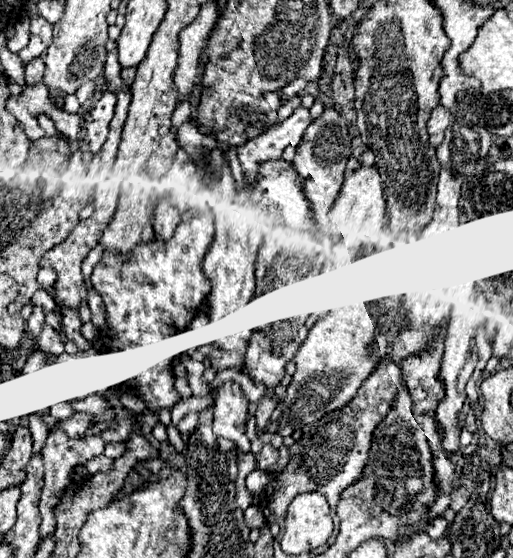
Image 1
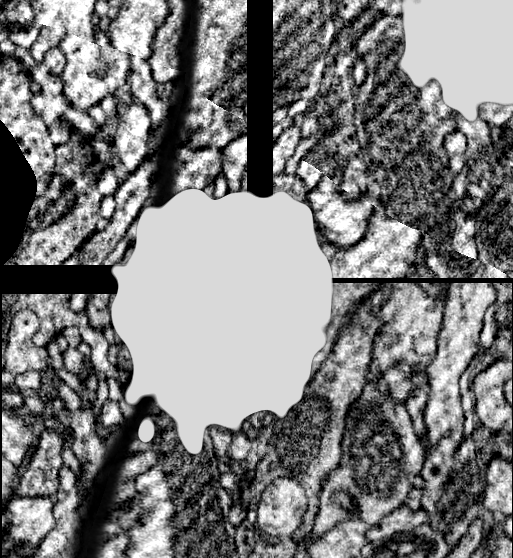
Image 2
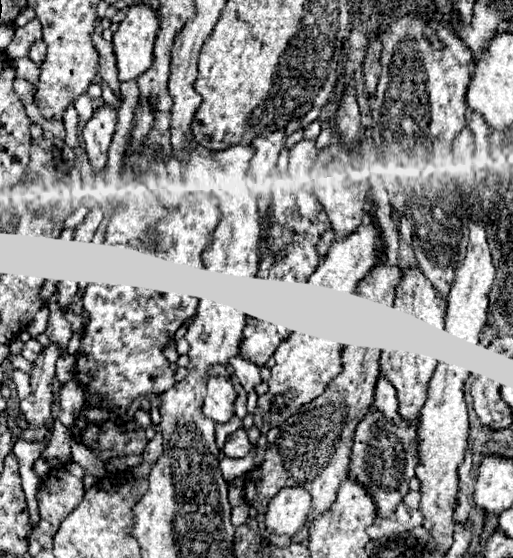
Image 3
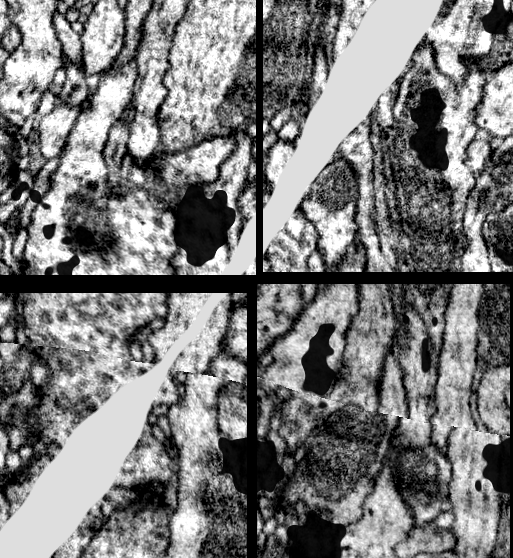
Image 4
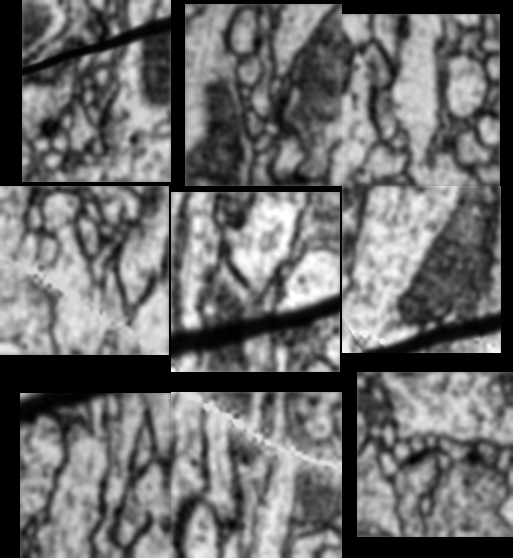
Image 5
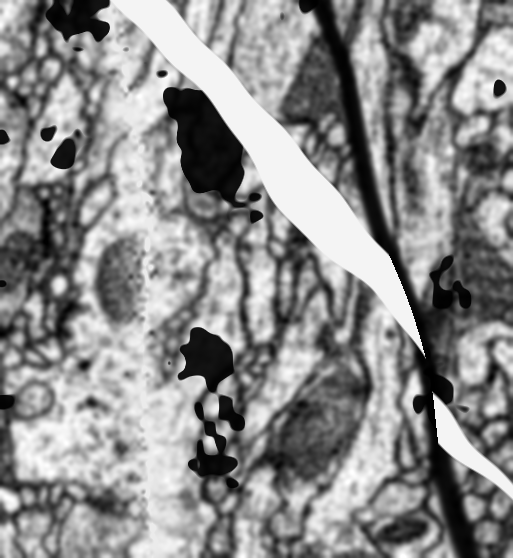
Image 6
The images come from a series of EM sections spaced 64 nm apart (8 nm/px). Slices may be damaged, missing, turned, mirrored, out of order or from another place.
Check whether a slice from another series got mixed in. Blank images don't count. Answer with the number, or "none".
none

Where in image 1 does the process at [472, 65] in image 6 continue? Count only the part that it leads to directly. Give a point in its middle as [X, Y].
[508, 51]

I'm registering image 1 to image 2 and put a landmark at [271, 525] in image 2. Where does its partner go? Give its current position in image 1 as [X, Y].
[294, 544]

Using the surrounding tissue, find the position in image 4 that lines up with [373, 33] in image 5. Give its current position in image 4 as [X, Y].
[428, 444]

